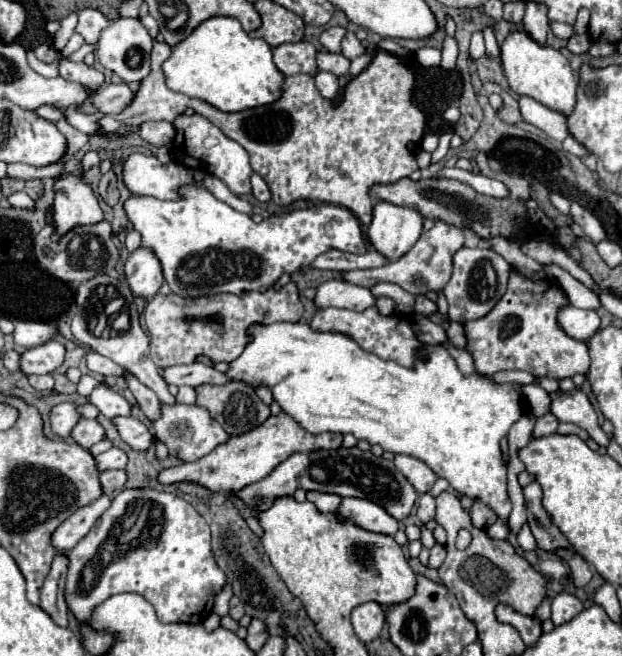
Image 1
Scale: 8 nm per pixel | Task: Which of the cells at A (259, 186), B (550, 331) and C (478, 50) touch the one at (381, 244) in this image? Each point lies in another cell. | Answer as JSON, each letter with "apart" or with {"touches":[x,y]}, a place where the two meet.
{"A":"apart","B":"apart","C":"apart"}

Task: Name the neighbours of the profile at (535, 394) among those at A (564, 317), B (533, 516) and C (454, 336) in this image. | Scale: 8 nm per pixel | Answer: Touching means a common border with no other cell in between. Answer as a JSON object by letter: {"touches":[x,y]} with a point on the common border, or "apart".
{"A":"apart","B":"apart","C":"apart"}

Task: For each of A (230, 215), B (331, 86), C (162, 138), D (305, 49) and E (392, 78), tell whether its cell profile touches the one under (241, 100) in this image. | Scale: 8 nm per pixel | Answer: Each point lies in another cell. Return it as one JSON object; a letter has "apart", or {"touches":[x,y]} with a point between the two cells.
{"A":"apart","B":"apart","C":"apart","D":{"touches":[276,64]},"E":{"touches":[207,101]}}

